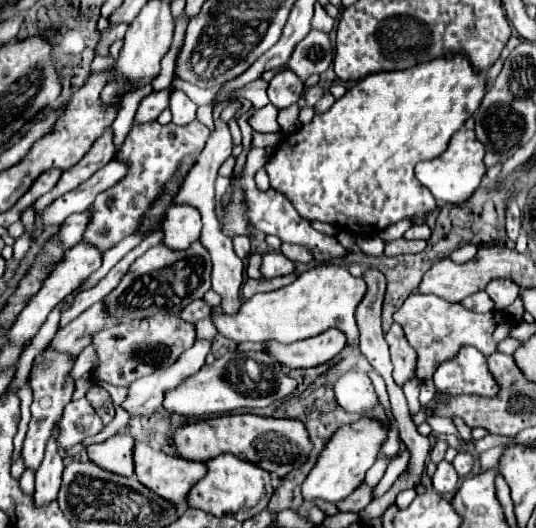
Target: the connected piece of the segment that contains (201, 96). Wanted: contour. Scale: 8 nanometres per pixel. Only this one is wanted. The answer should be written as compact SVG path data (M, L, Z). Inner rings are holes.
M175 77L171 83L175 89L182 90L187 96L198 106L207 105L213 103L215 95L217 94L220 86L214 88L202 89L198 86L194 86L189 82L186 82L178 77Z

